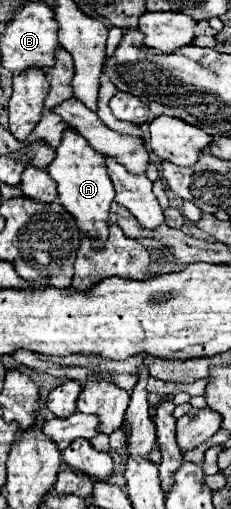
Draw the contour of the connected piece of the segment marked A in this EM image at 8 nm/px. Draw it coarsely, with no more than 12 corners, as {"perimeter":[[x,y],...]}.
{"perimeter":[[66,128],[46,170],[60,204],[108,238],[114,186],[106,156]]}

